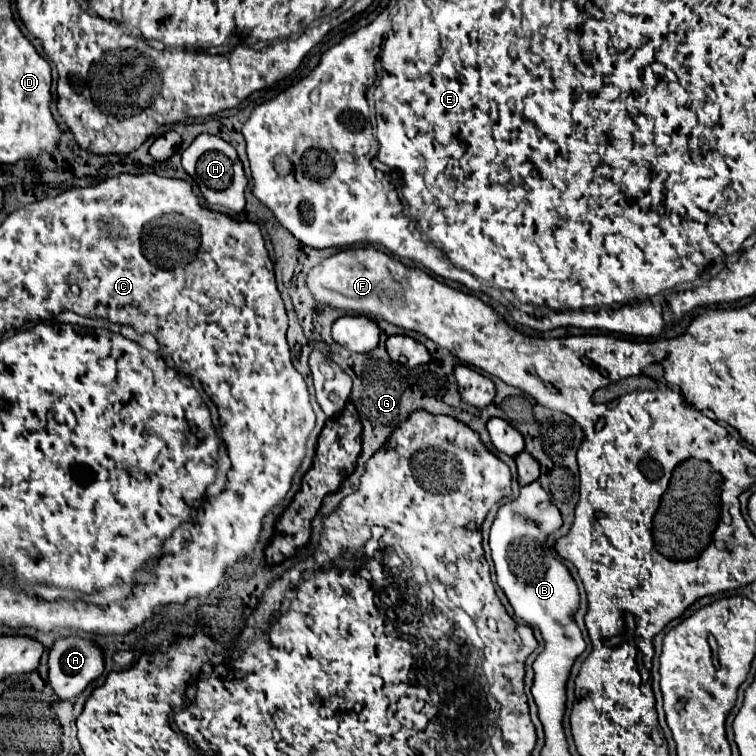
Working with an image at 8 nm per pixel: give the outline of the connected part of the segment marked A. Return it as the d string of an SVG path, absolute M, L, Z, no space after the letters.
M62 637L50 649L48 667L50 667L48 675L50 675L50 685L54 689L54 695L60 701L68 701L68 699L76 699L88 687L88 683L92 683L96 677L102 675L104 659L102 659L102 651L94 643L80 637Z

